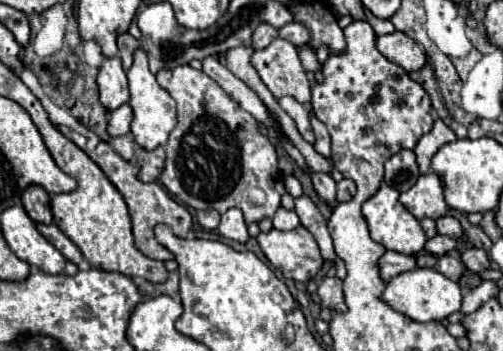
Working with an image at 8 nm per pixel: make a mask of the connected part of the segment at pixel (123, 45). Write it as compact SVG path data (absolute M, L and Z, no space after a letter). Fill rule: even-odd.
M125 32L117 38L117 46L119 46L119 58L123 60L123 68L127 72L131 68L131 62L133 62L133 52L139 48L139 44L131 34Z

